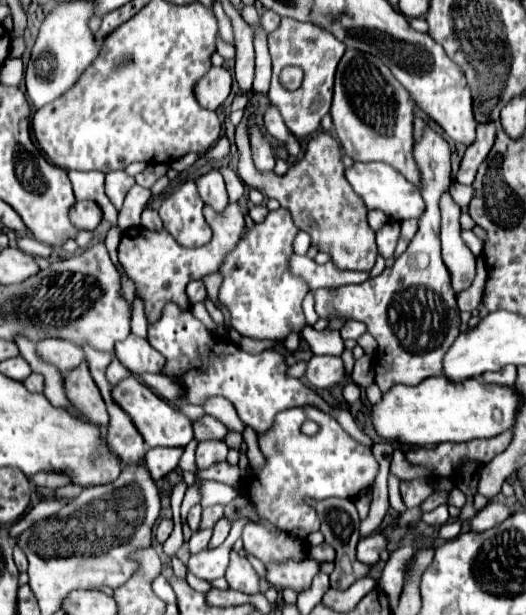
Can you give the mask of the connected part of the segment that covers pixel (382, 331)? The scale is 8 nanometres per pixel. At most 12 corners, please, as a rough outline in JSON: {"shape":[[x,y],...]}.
{"shape":[[415,143],[427,209],[407,251],[361,285],[313,291],[319,317],[363,321],[375,383],[443,375],[461,323],[441,259],[451,149]]}

